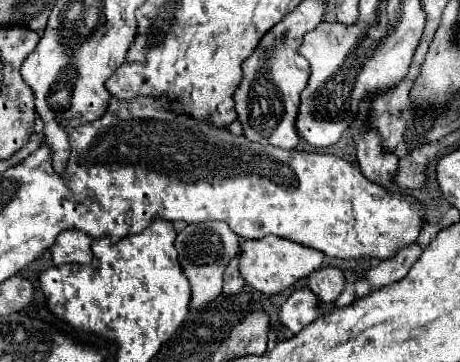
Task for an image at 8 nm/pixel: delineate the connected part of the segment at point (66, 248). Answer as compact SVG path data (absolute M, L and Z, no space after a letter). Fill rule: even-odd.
M71 229L59 233L57 241L51 247L53 253L53 263L55 265L65 265L65 263L91 263L93 253L91 253L91 241L83 231Z

